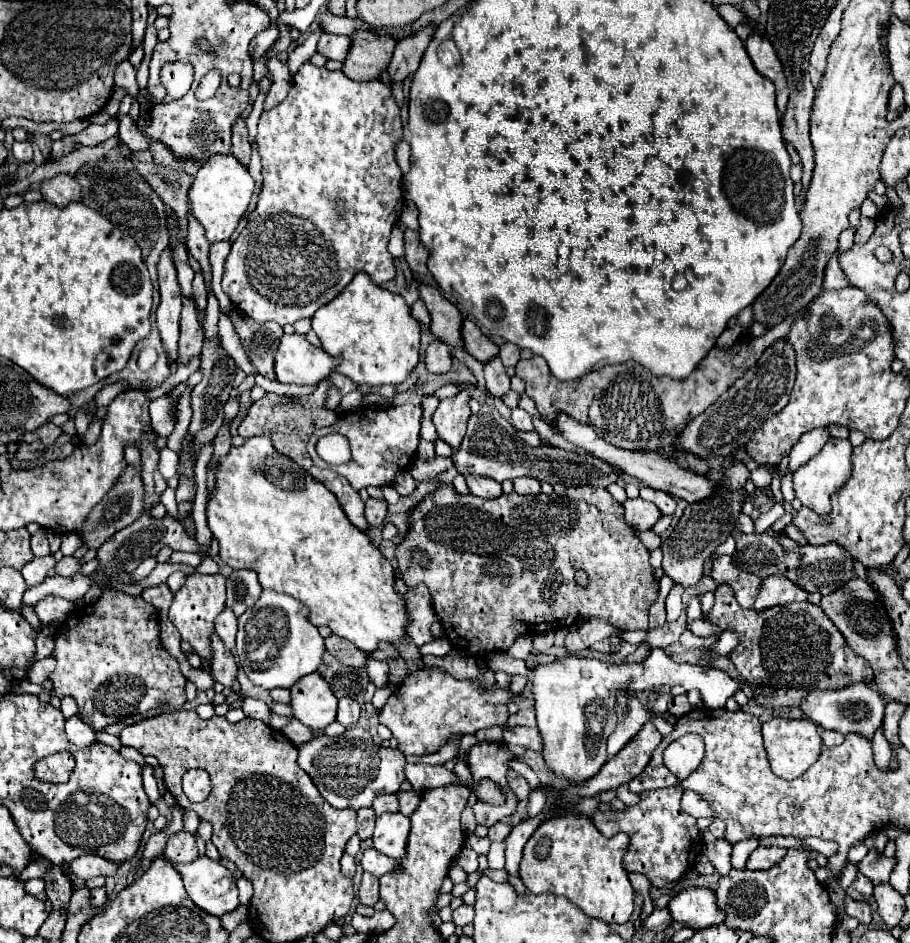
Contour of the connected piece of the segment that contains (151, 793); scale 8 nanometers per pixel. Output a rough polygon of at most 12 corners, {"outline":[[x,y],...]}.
{"outline":[[143,767],[143,783],[151,803],[161,797],[153,767]]}

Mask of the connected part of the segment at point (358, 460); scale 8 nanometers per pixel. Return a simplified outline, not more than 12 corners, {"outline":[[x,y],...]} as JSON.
{"outline":[[359,407],[315,429],[339,433],[351,459],[335,471],[355,491],[393,485],[419,445],[421,407]]}

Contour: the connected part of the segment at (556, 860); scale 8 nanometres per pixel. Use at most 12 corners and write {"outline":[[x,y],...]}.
{"outline":[[589,817],[543,821],[519,877],[607,925],[627,923],[629,837]]}

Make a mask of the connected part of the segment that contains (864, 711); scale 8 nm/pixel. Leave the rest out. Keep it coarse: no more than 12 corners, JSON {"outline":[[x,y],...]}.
{"outline":[[869,683],[815,689],[803,717],[841,735],[873,739],[885,697]]}

